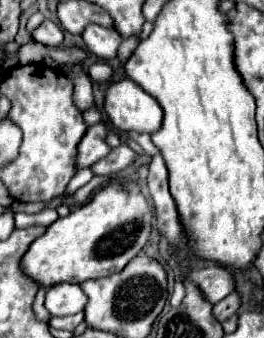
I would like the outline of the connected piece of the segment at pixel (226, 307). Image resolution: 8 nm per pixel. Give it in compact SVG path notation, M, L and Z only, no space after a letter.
M232 292L230 296L226 296L226 298L220 300L218 304L214 304L212 314L214 314L214 318L216 318L218 322L224 322L224 320L228 320L232 314L236 314L238 306L240 306L240 296L238 296L238 292Z

